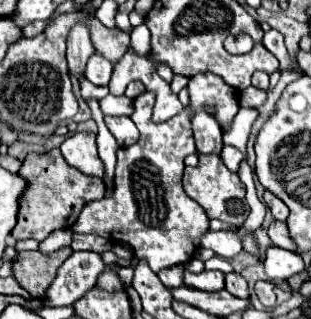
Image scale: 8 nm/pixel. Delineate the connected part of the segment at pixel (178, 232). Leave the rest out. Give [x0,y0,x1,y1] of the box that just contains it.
[72,91,210,273]

